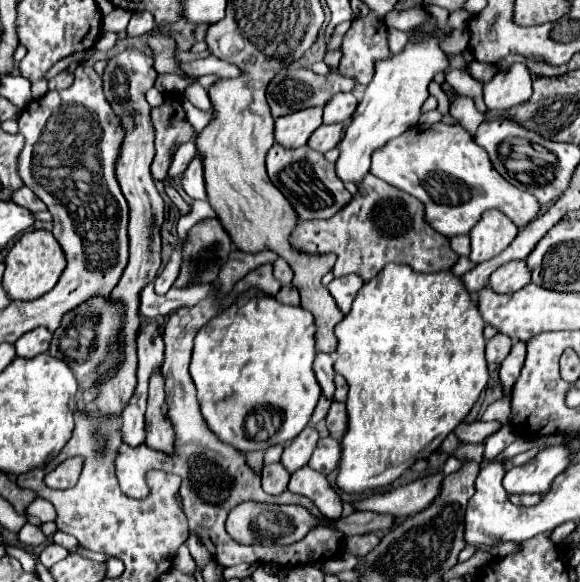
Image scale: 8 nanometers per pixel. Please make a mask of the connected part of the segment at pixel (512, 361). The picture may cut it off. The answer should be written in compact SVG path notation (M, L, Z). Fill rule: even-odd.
M519 340L513 344L509 356L503 360L503 364L499 368L499 376L501 376L501 384L503 384L505 392L509 392L513 388L515 380L519 378L523 362L525 362L525 354L527 354L527 344Z

